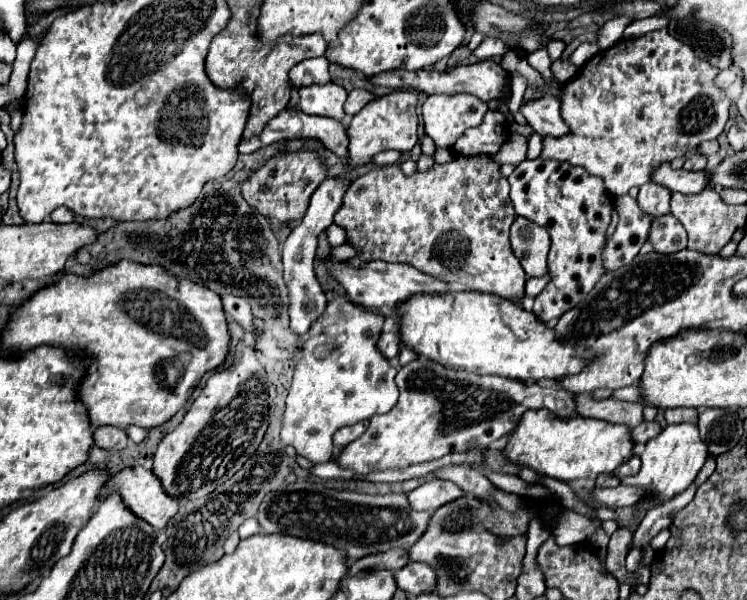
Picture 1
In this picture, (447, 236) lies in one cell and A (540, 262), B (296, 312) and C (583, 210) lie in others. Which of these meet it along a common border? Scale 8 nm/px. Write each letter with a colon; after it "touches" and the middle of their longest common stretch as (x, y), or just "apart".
A: touches (514, 252)
B: touches (341, 203)
C: touches (510, 198)

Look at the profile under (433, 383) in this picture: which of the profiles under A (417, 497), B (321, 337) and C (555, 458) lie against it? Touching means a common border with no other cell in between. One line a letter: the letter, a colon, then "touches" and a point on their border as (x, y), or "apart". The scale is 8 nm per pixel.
A: apart
B: touches (397, 397)
C: touches (558, 415)

